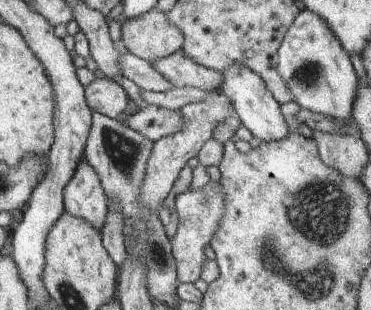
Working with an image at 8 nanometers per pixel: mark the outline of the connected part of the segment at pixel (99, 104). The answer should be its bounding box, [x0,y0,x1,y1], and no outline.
[84,77,129,119]

